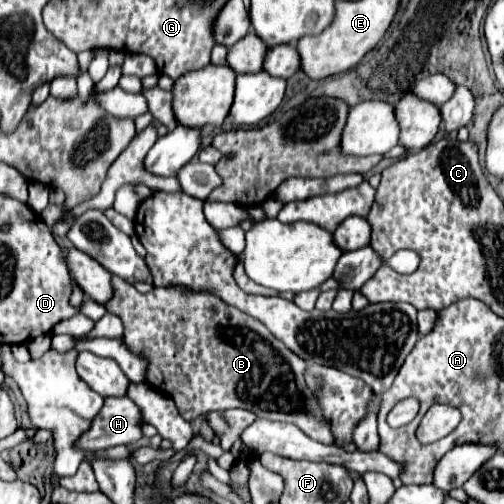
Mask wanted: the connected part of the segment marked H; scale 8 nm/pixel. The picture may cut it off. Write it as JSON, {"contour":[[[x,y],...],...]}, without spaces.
{"contour":[[[104,397],[104,405],[92,419],[90,429],[76,439],[74,447],[80,451],[100,451],[136,443],[142,437],[140,421],[140,409],[128,397]]]}

